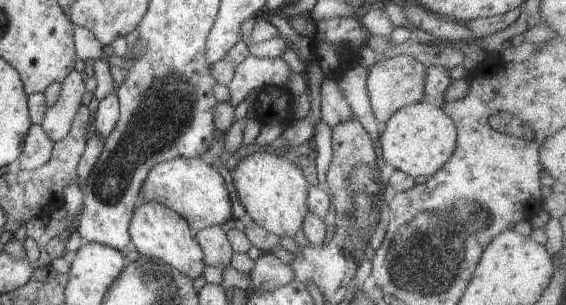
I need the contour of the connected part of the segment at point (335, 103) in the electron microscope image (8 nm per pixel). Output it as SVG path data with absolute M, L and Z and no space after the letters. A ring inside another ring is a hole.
M326 77L321 84L320 109L322 121L332 128L355 117L349 101L333 77Z

